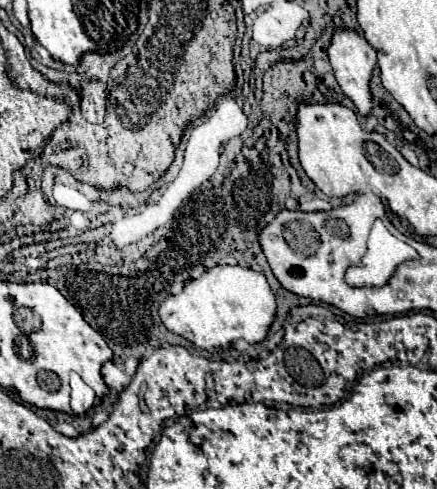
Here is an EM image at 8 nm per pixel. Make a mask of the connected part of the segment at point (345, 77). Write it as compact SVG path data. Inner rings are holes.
M335 28L331 44L327 48L327 54L329 54L331 68L335 72L335 78L337 78L339 86L341 86L343 94L353 100L359 114L369 116L371 106L373 106L371 104L371 92L369 92L369 78L371 78L371 72L373 72L373 68L377 64L377 50L359 32L351 30L351 28Z

